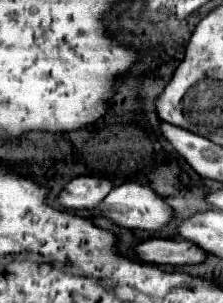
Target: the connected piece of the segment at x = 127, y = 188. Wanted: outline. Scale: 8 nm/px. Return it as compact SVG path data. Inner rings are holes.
M123 183L113 187L111 193L97 205L97 211L125 229L159 229L171 217L171 207L139 183Z

